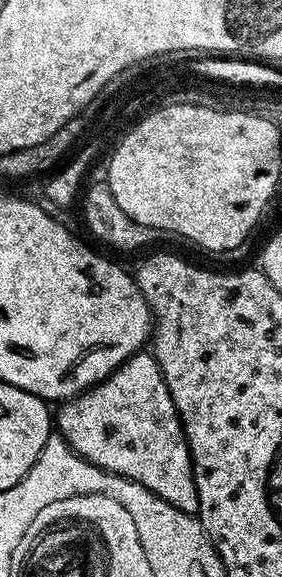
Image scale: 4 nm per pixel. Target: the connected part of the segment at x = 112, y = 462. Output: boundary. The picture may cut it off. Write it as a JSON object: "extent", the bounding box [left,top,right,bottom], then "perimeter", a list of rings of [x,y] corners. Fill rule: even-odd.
{"extent":[56,350,198,514],"perimeter":[[[139,350],[133,356],[129,356],[118,369],[108,378],[97,381],[93,388],[87,388],[85,392],[81,392],[79,396],[73,396],[72,399],[65,401],[61,405],[62,408],[56,412],[56,432],[66,441],[67,446],[76,453],[80,458],[84,458],[88,462],[92,462],[92,466],[96,466],[105,472],[111,472],[113,476],[122,476],[126,480],[136,482],[140,486],[144,486],[152,494],[156,494],[164,502],[168,502],[172,506],[176,506],[182,512],[191,514],[197,513],[198,495],[196,494],[196,482],[194,481],[194,467],[190,461],[190,451],[186,445],[186,435],[182,429],[182,423],[178,417],[176,406],[172,402],[172,398],[168,394],[168,386],[162,377],[160,366],[156,362],[156,358],[146,350]]]}

